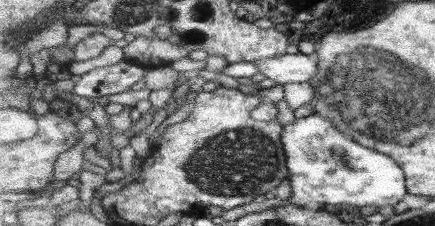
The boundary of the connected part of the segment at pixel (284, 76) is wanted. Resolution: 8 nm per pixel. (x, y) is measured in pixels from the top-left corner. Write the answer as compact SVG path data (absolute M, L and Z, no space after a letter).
M300 52L260 59L256 63L262 74L279 84L308 82L319 69L319 59L315 55Z

